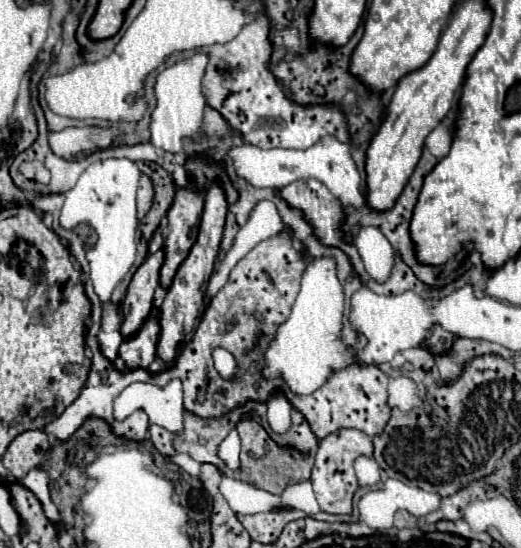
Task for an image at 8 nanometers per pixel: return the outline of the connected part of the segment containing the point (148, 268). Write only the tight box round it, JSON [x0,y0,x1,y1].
[121,249,165,337]

